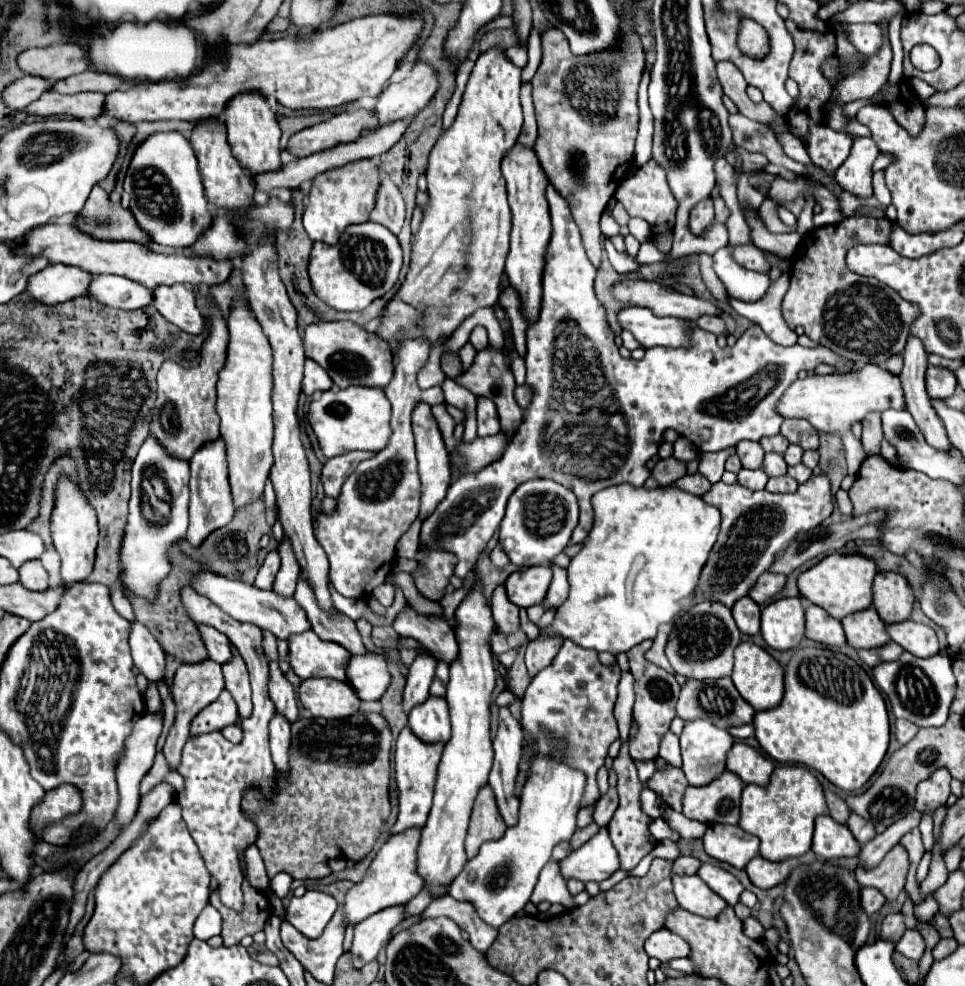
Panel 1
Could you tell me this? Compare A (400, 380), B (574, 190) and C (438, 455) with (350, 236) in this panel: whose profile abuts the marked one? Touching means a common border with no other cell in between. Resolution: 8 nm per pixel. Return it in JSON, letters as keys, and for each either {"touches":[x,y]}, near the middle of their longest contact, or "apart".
{"A":"apart","B":"apart","C":"apart"}

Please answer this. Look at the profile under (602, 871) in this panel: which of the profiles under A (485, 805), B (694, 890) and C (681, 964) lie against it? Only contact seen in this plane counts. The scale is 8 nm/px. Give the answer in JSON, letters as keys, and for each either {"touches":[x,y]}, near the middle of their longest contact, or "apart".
{"A":"apart","B":"apart","C":"apart"}

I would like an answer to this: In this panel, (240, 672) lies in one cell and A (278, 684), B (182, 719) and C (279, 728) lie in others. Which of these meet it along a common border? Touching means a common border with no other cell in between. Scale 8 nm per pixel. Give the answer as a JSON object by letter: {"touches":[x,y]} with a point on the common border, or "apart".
{"A":"apart","B":{"touches":[222,676]},"C":"apart"}

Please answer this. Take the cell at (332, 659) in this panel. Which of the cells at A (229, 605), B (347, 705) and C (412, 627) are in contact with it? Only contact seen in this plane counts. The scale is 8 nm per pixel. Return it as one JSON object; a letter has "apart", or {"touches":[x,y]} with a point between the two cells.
{"A":{"touches":[298,633]},"B":{"touches":[325,677]},"C":"apart"}

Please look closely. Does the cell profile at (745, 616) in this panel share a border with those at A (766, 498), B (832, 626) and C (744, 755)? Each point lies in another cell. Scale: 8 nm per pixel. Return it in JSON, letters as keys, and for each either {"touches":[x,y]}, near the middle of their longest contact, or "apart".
{"A":{"touches":[737,600]},"B":"apart","C":"apart"}

